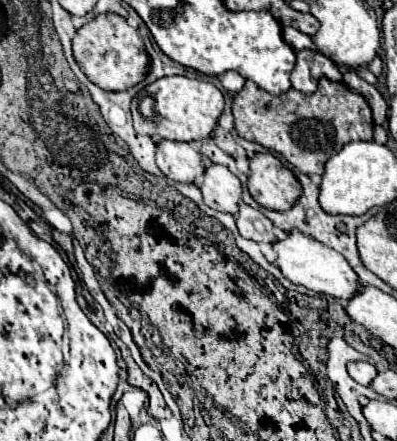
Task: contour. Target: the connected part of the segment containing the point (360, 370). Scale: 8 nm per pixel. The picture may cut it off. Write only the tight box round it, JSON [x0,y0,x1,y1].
[348,362,378,386]

